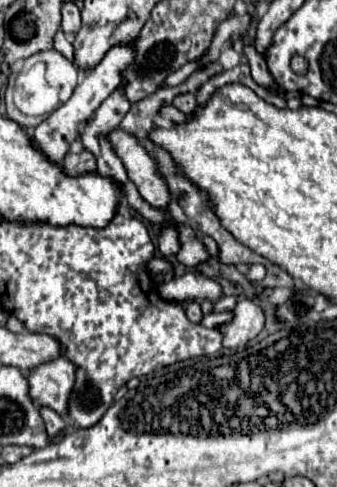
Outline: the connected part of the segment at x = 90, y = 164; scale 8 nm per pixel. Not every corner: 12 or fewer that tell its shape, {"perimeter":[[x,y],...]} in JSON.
{"perimeter":[[89,150],[67,154],[63,172],[81,176],[95,172],[95,158]]}

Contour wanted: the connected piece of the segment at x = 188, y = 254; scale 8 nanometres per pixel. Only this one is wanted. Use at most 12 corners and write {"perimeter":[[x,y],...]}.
{"perimeter":[[179,226],[177,260],[197,266],[209,258],[189,226]]}

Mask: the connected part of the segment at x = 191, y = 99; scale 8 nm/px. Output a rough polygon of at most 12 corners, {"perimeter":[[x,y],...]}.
{"perimeter":[[177,94],[173,106],[185,114],[197,108],[195,94]]}

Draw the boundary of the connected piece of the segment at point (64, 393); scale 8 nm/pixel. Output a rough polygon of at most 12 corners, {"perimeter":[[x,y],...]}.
{"perimeter":[[47,360],[25,374],[35,406],[65,416],[73,364]]}

